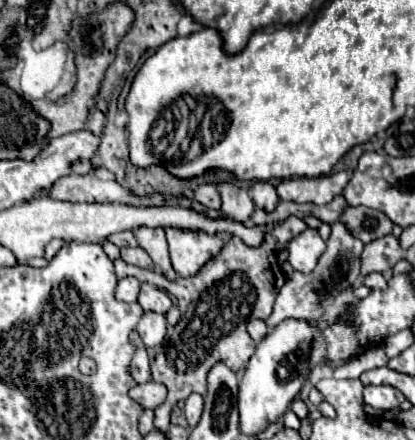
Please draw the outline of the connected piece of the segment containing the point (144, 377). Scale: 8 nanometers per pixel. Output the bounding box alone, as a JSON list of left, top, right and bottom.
[131,348,151,384]

